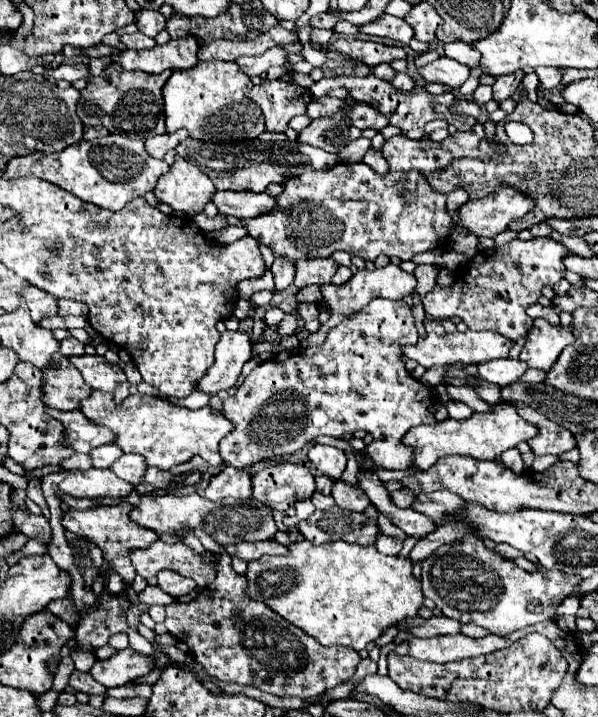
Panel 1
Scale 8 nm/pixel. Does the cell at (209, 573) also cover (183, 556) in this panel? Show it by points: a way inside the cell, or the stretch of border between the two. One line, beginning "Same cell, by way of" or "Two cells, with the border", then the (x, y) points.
Same cell, by way of (195, 563)

